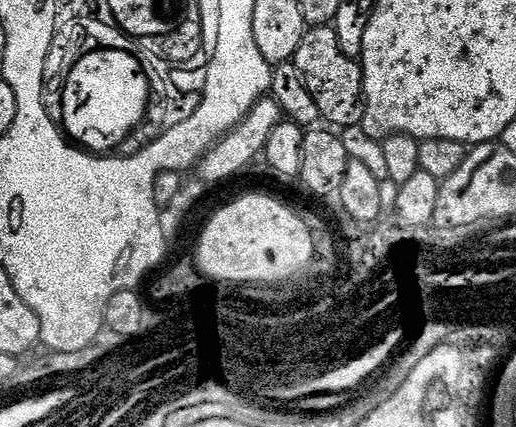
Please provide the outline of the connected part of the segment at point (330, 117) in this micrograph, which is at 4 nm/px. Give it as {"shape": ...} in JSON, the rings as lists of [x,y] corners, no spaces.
{"shape":[[[307,27],[304,38],[296,50],[292,68],[302,75],[301,83],[306,86],[323,121],[335,129],[355,128],[362,123],[366,113],[366,95],[364,94],[364,78],[362,66],[358,60],[348,58],[344,50],[340,50],[340,42],[336,38],[333,27]]]}

